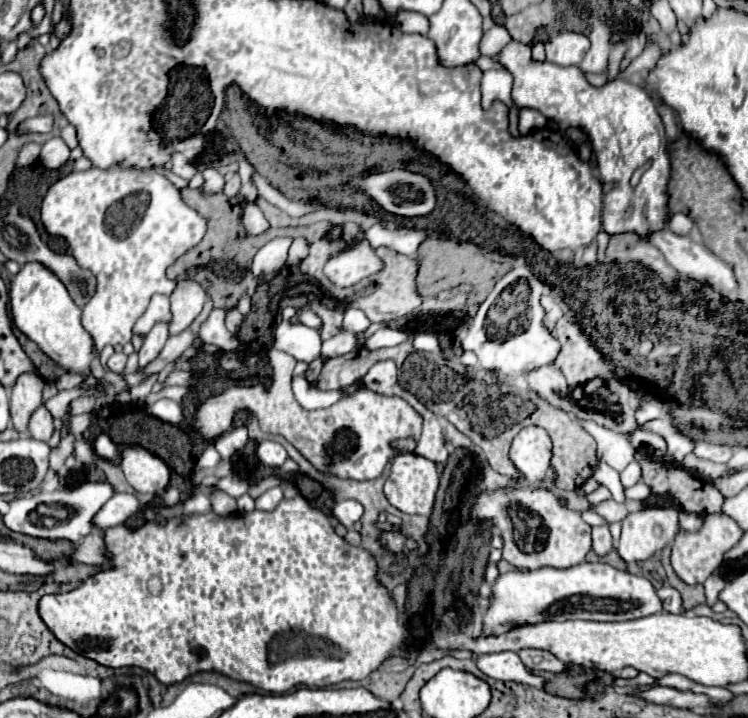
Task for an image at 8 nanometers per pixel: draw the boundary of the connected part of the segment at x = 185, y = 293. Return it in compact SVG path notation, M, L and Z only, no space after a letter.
M178 281L178 291L170 295L172 303L172 323L170 323L170 335L180 335L186 331L194 319L200 315L206 293L196 281Z

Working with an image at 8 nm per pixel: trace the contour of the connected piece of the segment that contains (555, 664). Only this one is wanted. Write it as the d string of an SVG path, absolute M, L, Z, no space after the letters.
M522 649L518 651L518 657L530 671L546 671L546 673L564 673L568 669L566 663L556 659L550 651L542 649Z

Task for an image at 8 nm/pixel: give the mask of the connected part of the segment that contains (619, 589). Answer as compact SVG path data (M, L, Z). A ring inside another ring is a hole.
M580 563L570 569L542 567L538 571L510 571L498 575L490 589L490 607L484 613L482 633L500 635L510 627L540 621L628 621L662 611L662 601L646 577L618 571L606 563ZM524 599L524 601L522 601ZM528 599L528 601L526 601ZM530 599L538 599L530 603Z

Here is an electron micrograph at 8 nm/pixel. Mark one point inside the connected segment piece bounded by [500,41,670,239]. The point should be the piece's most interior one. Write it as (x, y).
(622, 123)

